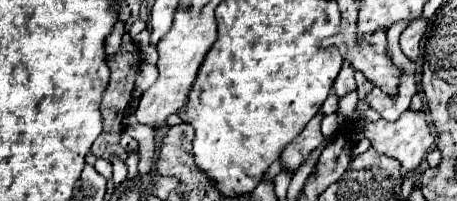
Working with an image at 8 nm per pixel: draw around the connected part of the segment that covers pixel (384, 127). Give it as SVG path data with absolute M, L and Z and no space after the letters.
M406 109L398 121L389 122L386 119L378 119L374 122L369 122L364 125L362 135L372 143L372 147L378 153L384 155L392 155L400 161L404 171L416 171L416 167L420 167L420 163L424 161L424 157L428 155L428 151L432 149L436 137L430 131L428 123L426 123L426 113L424 111L412 111Z

